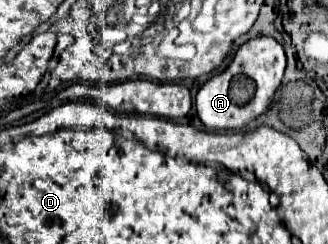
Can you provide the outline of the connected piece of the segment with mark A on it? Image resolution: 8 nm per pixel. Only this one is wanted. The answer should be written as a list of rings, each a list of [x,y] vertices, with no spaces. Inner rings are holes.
[[[257,36],[247,40],[237,48],[231,64],[221,74],[207,80],[197,92],[197,100],[195,100],[197,116],[211,130],[243,128],[247,122],[251,122],[251,118],[257,118],[269,108],[273,94],[281,84],[283,70],[285,70],[285,52],[275,38]],[[241,74],[251,78],[255,86],[243,86],[243,78],[237,78]]]

